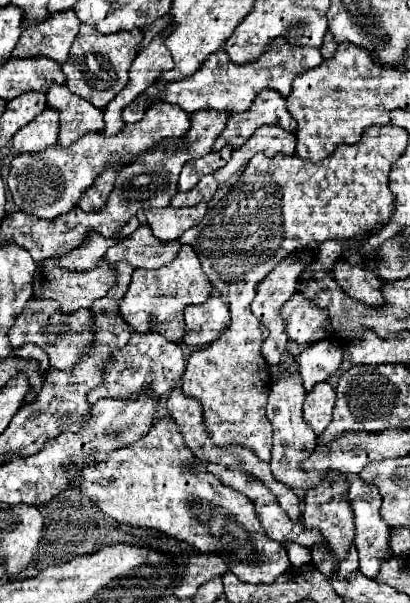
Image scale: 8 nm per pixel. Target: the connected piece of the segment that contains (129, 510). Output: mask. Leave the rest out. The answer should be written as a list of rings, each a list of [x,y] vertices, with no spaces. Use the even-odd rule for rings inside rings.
[[[159,419],[139,441],[113,451],[99,465],[83,467],[83,471],[75,473],[73,483],[81,485],[83,493],[91,497],[101,507],[101,511],[117,519],[117,523],[157,529],[175,539],[189,541],[201,553],[227,557],[229,569],[245,583],[273,583],[291,567],[285,547],[263,535],[263,527],[255,515],[255,505],[243,493],[219,483],[219,479],[215,479],[215,475],[209,475],[209,471],[195,471],[195,465],[197,459],[195,455],[191,455],[191,451],[187,451],[187,445],[183,443],[183,437],[179,435],[175,423],[171,419]]]

